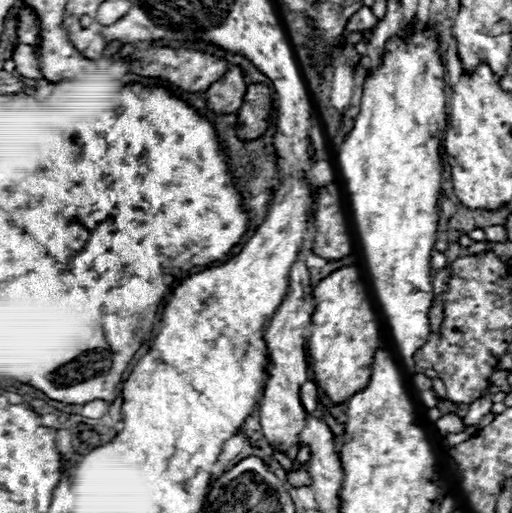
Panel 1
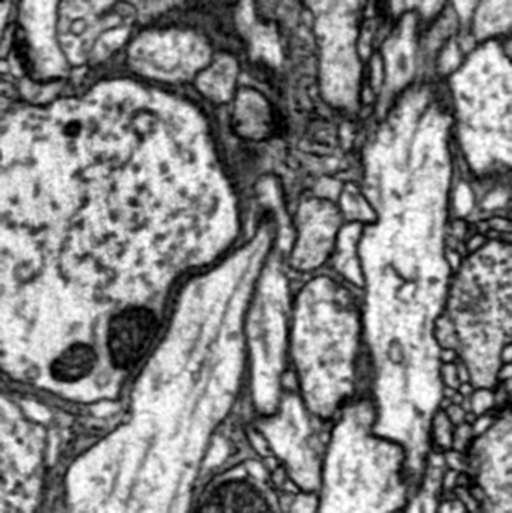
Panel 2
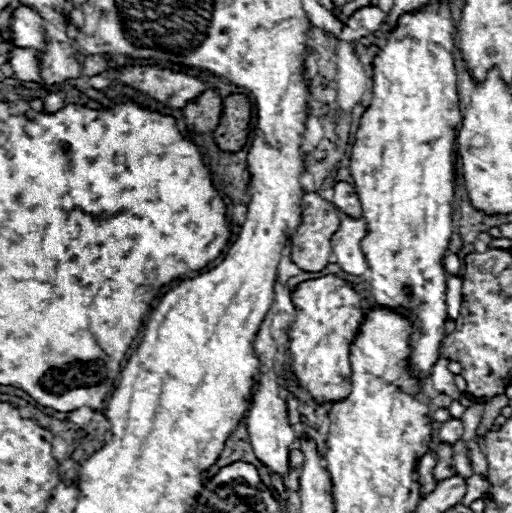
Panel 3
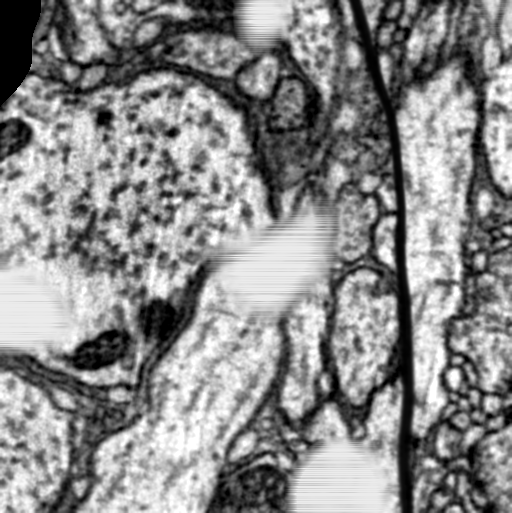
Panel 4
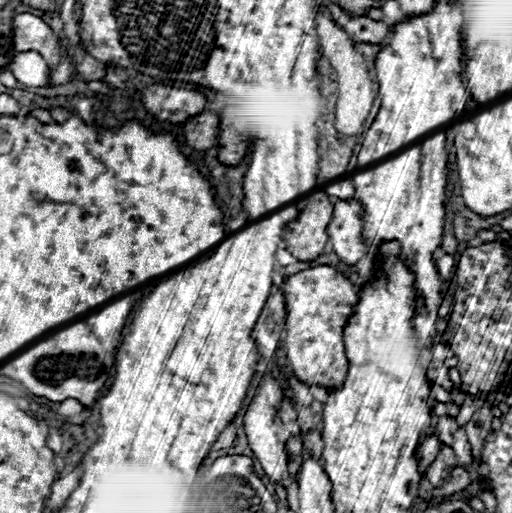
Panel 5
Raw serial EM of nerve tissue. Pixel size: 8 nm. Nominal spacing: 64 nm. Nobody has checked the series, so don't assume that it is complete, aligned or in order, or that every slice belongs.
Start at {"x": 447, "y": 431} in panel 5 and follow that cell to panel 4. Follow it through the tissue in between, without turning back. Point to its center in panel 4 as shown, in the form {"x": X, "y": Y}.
{"x": 461, "y": 419}

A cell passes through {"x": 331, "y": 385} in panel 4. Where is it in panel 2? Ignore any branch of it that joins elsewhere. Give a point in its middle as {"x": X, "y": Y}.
{"x": 290, "y": 378}

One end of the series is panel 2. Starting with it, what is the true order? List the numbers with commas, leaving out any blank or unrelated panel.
2, 4, 1, 3, 5

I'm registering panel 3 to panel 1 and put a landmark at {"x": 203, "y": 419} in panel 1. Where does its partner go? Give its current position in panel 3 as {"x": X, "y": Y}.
{"x": 192, "y": 424}

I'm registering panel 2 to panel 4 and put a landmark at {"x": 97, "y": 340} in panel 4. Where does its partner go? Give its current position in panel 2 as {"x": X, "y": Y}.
{"x": 70, "y": 357}

